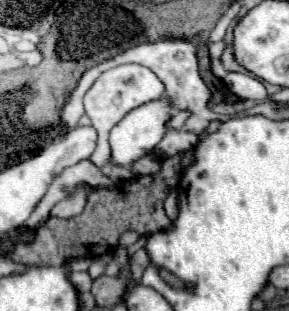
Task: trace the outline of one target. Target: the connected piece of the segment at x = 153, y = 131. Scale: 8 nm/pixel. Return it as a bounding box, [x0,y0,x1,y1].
[110,98,170,166]

